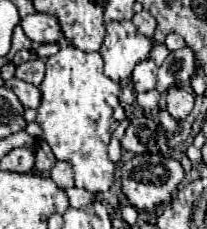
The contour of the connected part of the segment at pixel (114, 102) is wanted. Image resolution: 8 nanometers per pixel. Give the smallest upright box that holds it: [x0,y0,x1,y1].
[36,46,120,194]

